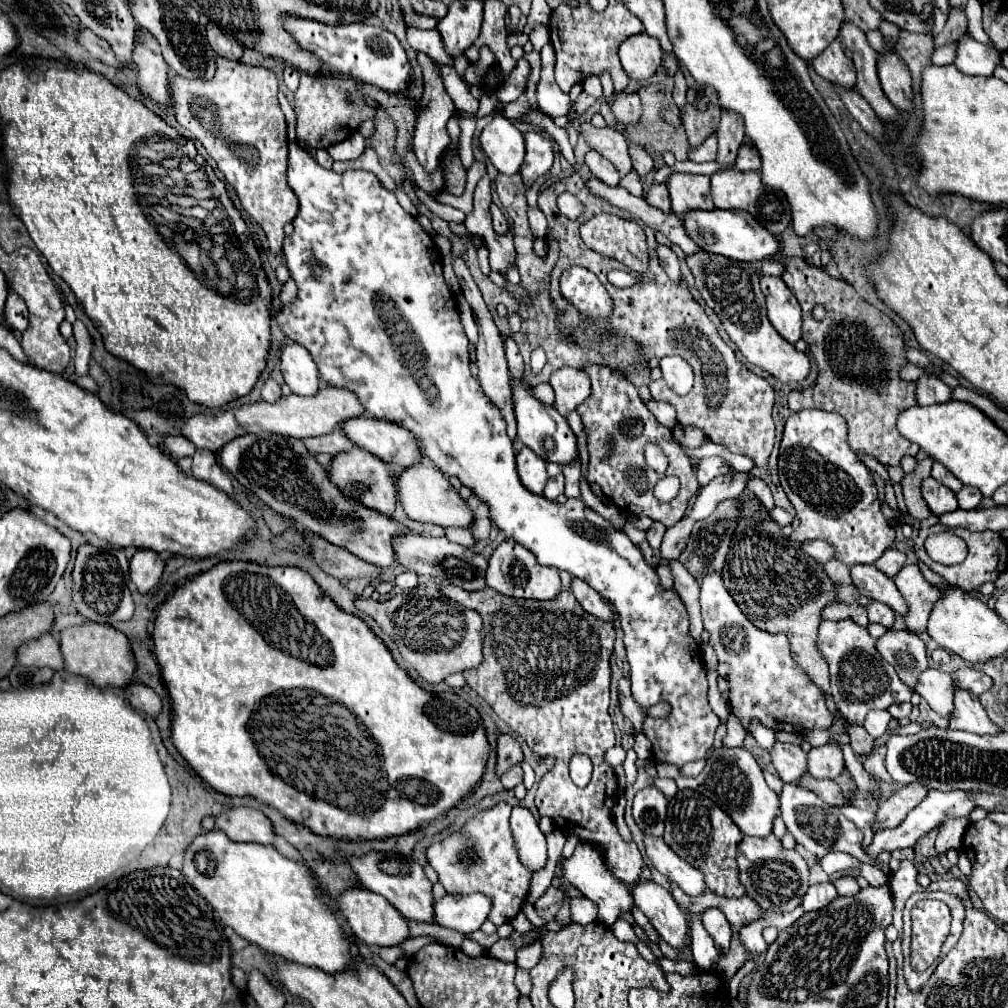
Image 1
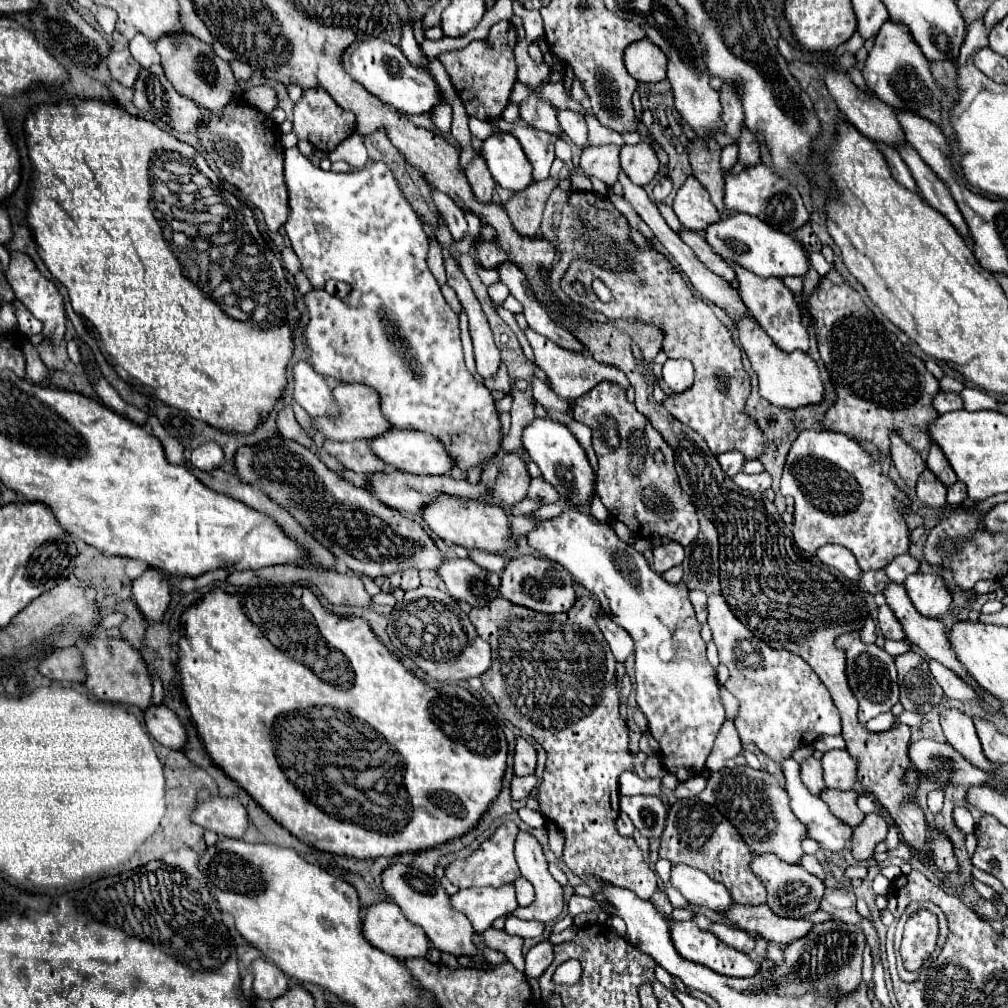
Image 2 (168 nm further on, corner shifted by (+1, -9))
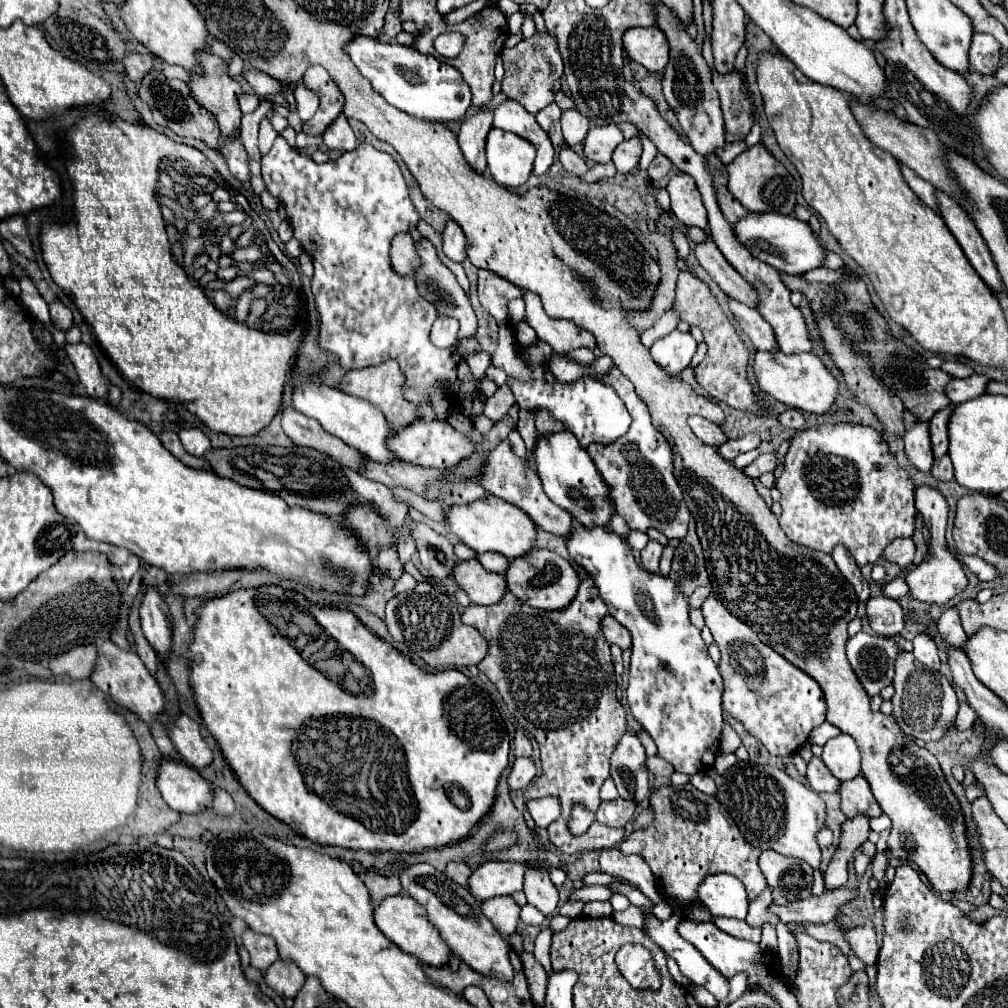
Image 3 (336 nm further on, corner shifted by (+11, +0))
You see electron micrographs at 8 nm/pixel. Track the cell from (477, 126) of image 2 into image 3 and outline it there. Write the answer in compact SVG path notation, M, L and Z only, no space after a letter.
M505 99L495 109L493 127L517 133L517 135L529 139L537 147L537 159L535 159L533 175L543 175L551 167L553 157L555 157L553 143L551 143L549 135L539 127L537 119L533 115L529 115L529 111L525 111L521 107L521 103L517 103L513 99Z

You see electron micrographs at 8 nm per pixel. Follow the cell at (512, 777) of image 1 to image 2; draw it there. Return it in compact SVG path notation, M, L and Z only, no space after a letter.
M533 774L521 776L521 778L515 776L515 778L511 780L511 798L513 798L513 800L523 800L523 798L527 798L527 796L533 792L535 784L537 784L537 778L535 778Z

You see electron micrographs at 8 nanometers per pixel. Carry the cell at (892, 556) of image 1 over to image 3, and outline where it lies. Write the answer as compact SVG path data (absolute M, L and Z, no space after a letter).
M901 537L901 539L895 539L893 543L887 545L883 557L887 561L893 561L901 567L909 567L913 563L913 555L915 555L915 543L911 537Z

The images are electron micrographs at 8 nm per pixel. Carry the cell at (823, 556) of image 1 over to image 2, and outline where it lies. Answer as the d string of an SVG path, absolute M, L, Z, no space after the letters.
M827 544L827 546L819 548L817 558L819 558L823 564L839 570L839 572L841 572L843 576L847 576L849 580L857 580L859 574L861 574L855 556L853 556L847 548L843 548L843 546Z

